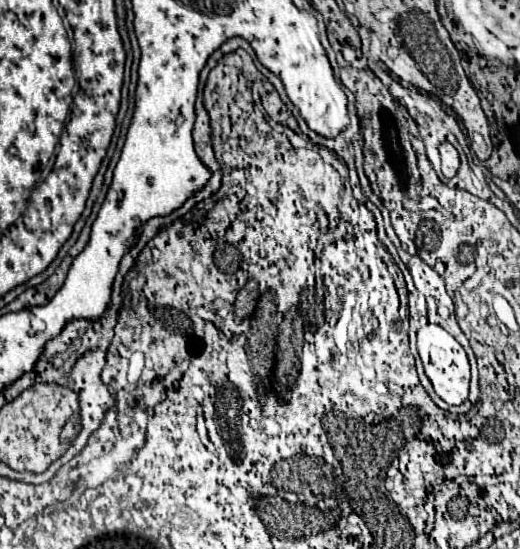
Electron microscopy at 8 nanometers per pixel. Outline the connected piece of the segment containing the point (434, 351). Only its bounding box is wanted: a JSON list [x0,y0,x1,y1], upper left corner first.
[418,325,470,405]

